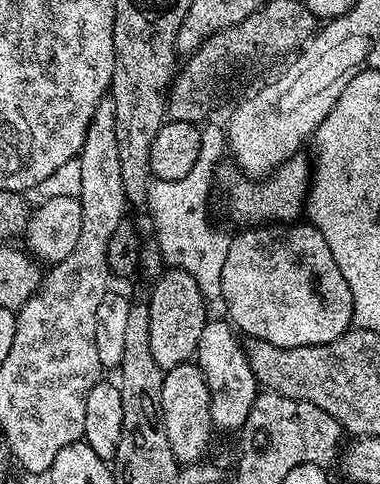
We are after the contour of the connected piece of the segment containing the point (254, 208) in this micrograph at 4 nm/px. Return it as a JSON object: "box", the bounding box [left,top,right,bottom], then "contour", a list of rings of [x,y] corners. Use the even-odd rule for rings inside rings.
{"box":[228,156,310,224],"contour":[[[304,156],[286,160],[272,171],[266,184],[257,184],[244,176],[235,176],[228,182],[228,210],[240,224],[292,224],[306,210],[310,189],[310,162]]]}

